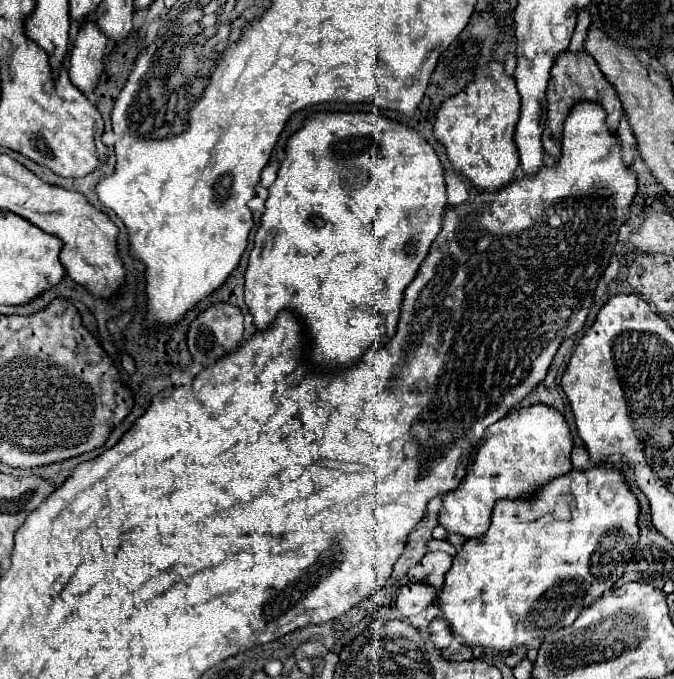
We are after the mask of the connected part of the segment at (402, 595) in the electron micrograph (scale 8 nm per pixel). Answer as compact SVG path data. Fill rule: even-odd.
M411 581L401 587L397 597L397 609L403 617L413 617L425 611L435 599L439 589L429 585L427 581Z

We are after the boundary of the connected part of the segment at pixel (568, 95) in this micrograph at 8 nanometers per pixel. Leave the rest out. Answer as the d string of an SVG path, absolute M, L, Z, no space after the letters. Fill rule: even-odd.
M561 51L561 55L555 59L553 67L551 67L551 79L547 85L547 121L545 121L545 131L543 131L543 147L549 153L549 157L553 161L559 159L561 153L561 133L563 133L563 121L569 115L571 107L581 101L581 99L593 99L599 105L605 107L607 111L607 125L611 131L617 131L619 127L619 119L623 115L623 107L621 101L617 97L615 87L603 77L603 73L599 71L595 59L587 53L587 51Z

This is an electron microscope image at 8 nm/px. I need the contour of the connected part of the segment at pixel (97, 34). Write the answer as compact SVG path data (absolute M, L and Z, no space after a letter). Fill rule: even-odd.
M85 19L79 27L69 57L69 79L87 95L97 87L97 75L101 73L101 57L105 55L105 47L107 37L93 19Z

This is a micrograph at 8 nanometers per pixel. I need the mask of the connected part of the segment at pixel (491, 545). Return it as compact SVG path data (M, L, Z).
M613 463L595 465L593 469L585 469L585 471L571 469L567 475L555 477L555 479L547 481L545 485L541 485L529 499L525 497L525 499L497 501L495 509L493 509L493 519L491 519L489 531L479 539L467 539L463 549L455 555L449 573L445 575L445 587L439 593L439 605L441 605L443 617L451 623L453 633L459 635L465 645L469 645L469 647L481 645L485 649L511 649L515 645L523 645L531 637L533 631L537 631L537 635L541 635L545 631L557 631L561 627L569 627L585 607L589 607L593 601L597 601L625 573L625 567L631 561L633 551L639 543L639 525L637 525L639 509L641 509L639 499L633 495L633 491L625 483L621 469L613 467Z

